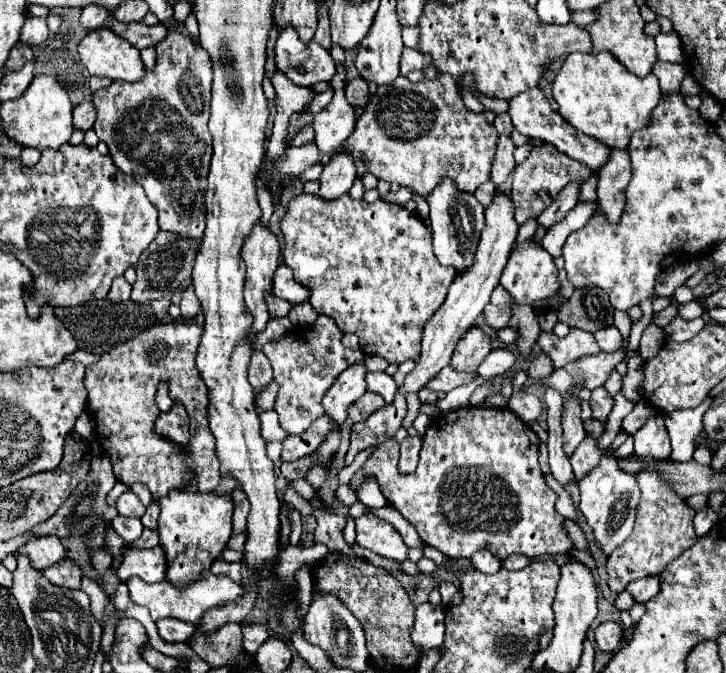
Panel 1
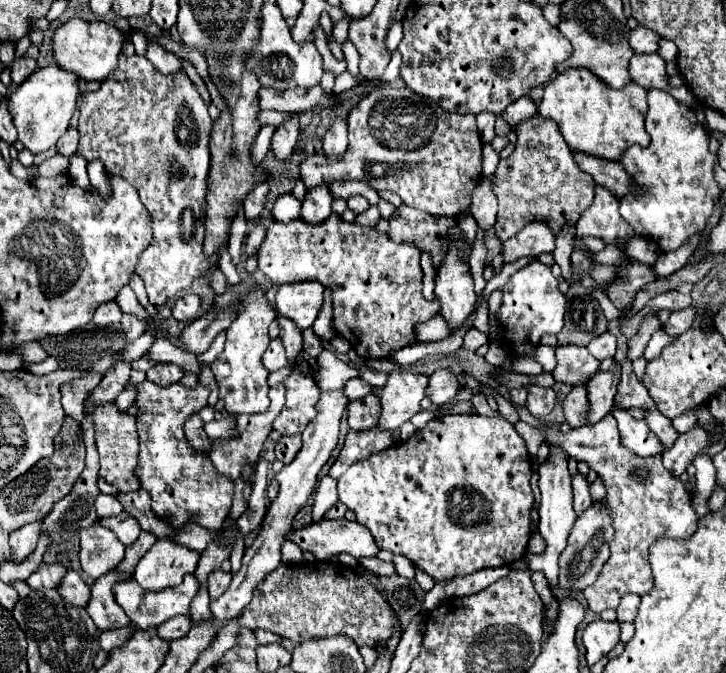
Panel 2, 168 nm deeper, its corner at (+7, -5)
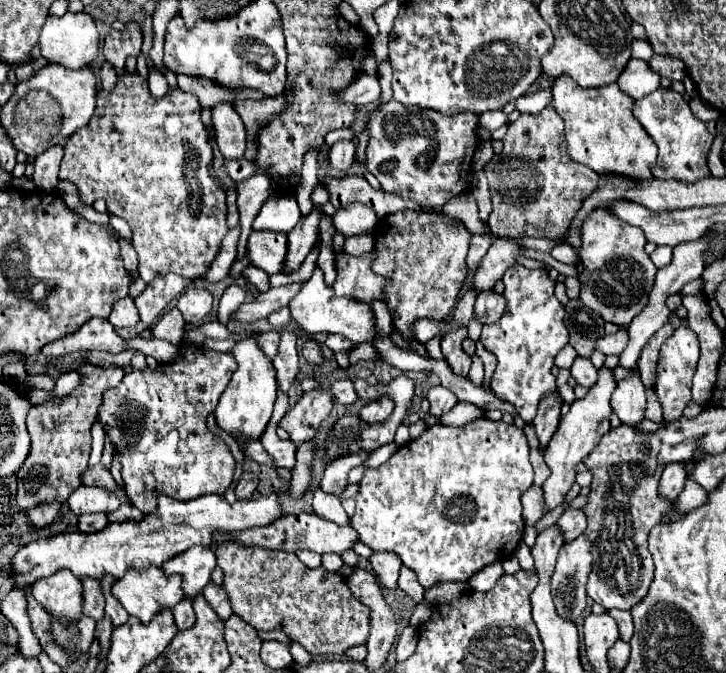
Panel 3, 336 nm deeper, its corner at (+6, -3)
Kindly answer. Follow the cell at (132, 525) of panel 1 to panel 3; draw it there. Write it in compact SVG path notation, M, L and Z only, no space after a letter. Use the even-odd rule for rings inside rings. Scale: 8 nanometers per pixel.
M121 504L119 510L107 514L109 522L127 522L127 520L143 520L143 512L137 510L135 506L129 504Z

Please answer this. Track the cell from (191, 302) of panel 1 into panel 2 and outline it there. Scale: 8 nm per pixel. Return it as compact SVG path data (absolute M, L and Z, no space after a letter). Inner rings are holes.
M186 294L186 296L182 296L174 302L172 314L178 322L190 322L198 316L200 306L202 306L202 300L200 300L198 294Z

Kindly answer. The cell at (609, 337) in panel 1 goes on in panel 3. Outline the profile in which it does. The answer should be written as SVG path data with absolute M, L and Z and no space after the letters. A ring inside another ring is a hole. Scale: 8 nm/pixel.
M621 328L617 334L599 338L599 344L595 344L595 350L603 352L603 354L617 354L619 356L623 352L625 344L627 344L627 332Z

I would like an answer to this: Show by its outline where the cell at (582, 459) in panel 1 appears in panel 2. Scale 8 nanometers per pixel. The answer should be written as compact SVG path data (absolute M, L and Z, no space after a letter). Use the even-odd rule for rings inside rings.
M576 474L572 478L572 488L574 488L574 512L580 516L584 510L588 510L592 506L592 498L590 498L590 492L588 492L586 478Z

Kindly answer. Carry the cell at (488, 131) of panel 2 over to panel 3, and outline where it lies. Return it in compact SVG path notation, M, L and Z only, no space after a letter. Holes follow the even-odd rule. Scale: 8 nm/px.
M485 112L481 118L481 128L495 132L499 126L503 126L507 122L507 116L503 112Z

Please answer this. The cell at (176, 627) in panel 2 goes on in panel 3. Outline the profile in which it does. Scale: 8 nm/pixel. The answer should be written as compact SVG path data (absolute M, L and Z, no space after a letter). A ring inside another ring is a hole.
M185 598L183 602L179 602L179 606L175 606L173 612L173 618L175 618L175 626L179 630L185 630L185 628L191 628L195 624L195 612L191 608L191 600Z

